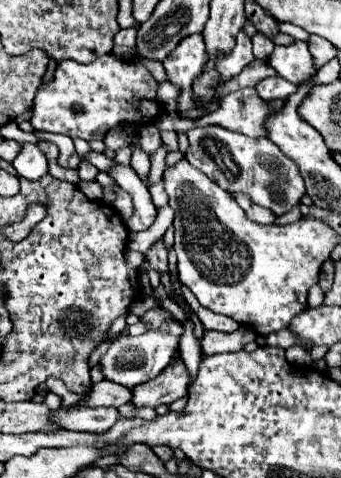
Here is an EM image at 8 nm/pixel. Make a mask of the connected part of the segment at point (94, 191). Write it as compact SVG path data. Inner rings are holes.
M79 181L77 187L79 187L91 201L101 201L101 197L103 197L103 187L99 187L97 181Z

